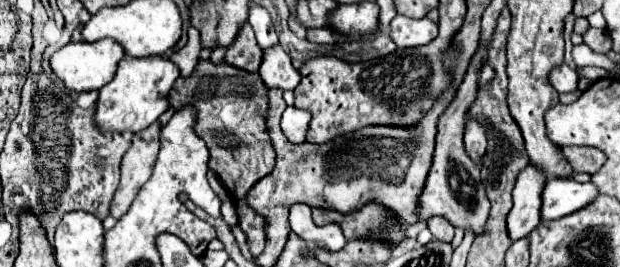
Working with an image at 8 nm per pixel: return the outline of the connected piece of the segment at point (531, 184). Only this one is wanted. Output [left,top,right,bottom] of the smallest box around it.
[507,164,547,240]

